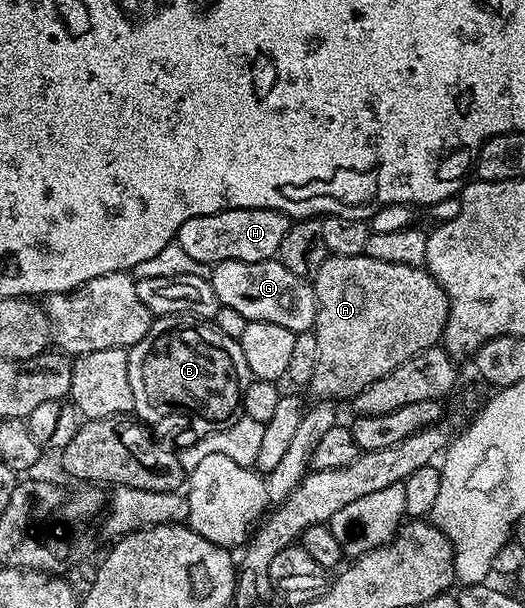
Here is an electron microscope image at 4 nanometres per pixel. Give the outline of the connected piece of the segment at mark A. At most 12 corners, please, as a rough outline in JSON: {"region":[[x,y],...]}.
{"region":[[328,255],[309,391],[350,401],[436,347],[426,267]]}

